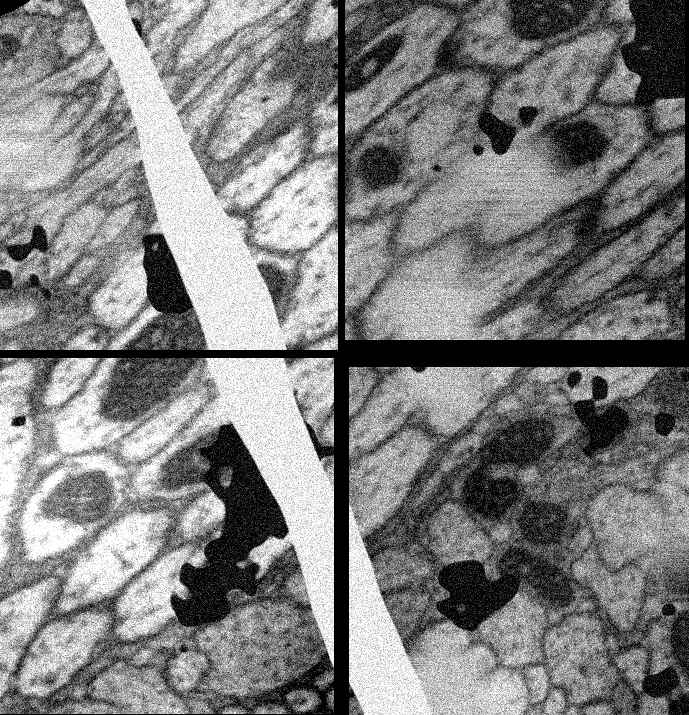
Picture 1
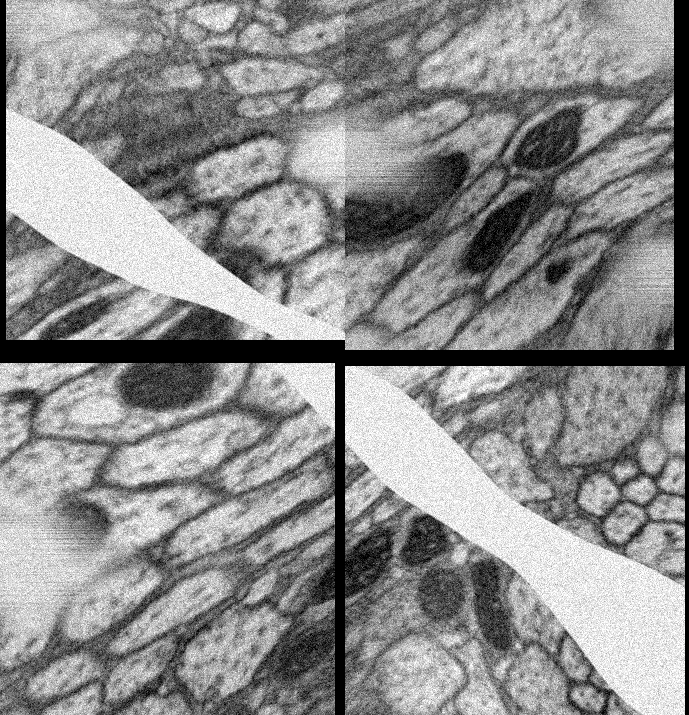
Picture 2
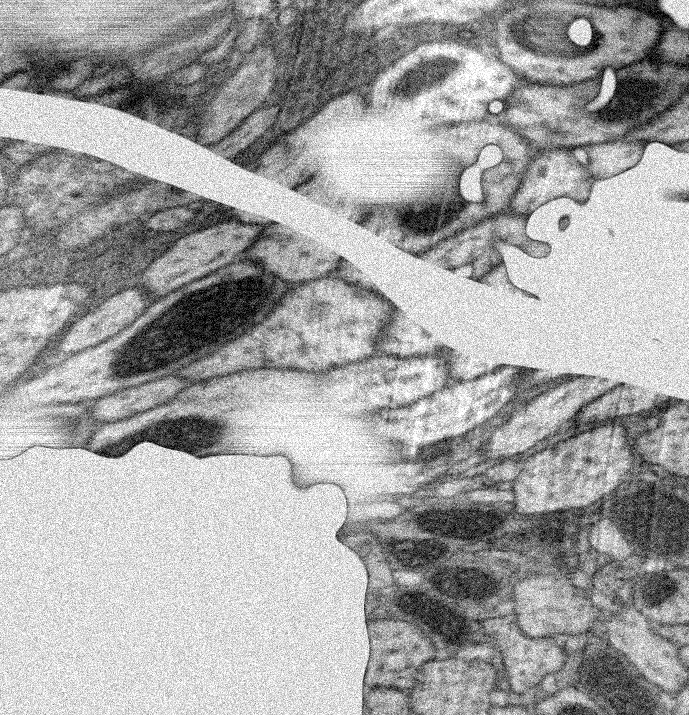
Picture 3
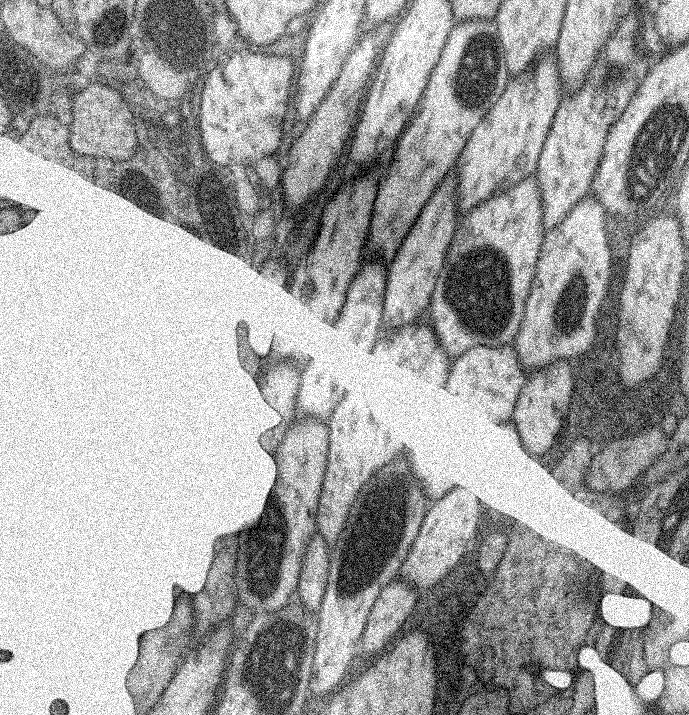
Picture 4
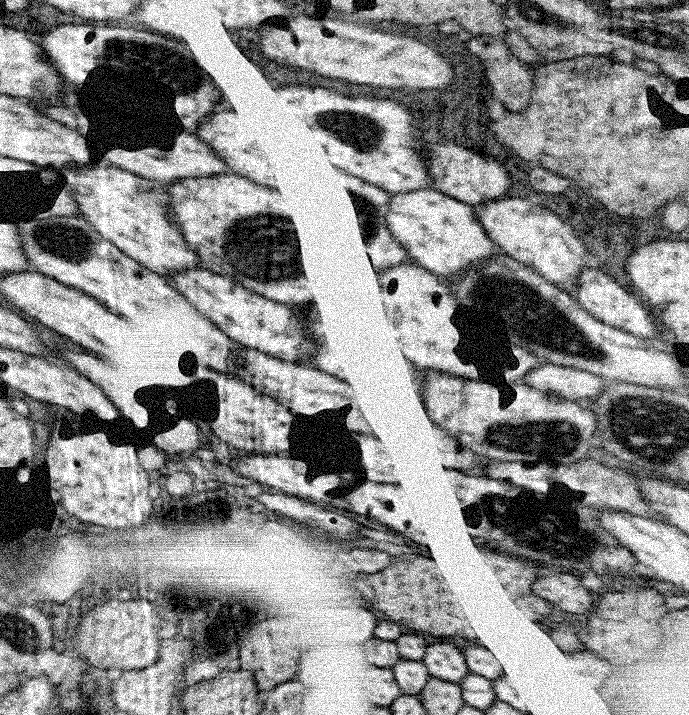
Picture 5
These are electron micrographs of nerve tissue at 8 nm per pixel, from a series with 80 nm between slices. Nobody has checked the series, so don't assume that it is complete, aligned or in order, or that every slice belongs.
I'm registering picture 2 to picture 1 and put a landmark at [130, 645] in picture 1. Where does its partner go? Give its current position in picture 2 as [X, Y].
[663, 201]

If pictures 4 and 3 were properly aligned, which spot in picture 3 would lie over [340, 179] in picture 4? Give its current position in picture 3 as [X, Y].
[494, 413]

